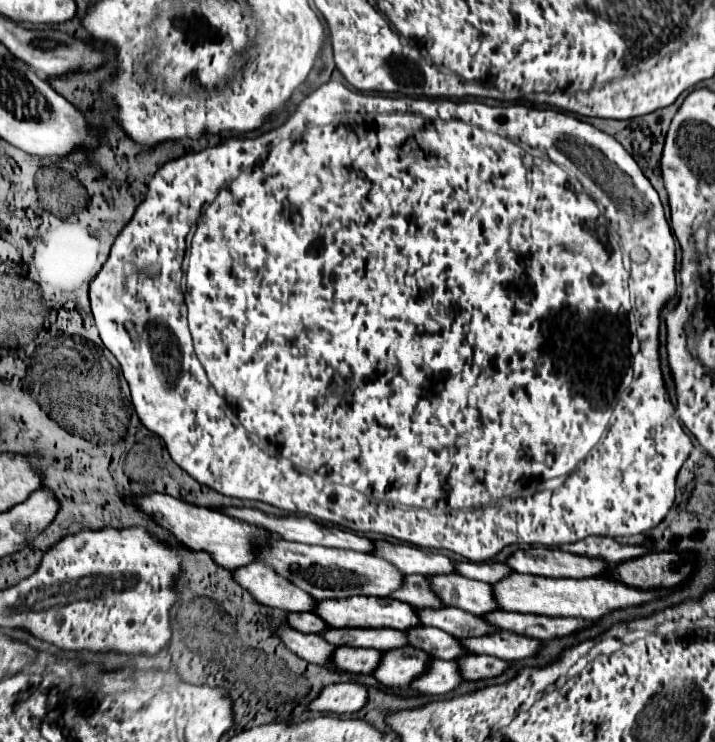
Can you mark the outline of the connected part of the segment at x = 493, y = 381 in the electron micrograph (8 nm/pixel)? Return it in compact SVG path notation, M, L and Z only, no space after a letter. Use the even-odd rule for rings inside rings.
M328 81L322 87L318 87L318 91L314 93L314 103L312 103L312 95L306 97L296 107L296 113L290 115L290 119L282 127L272 129L258 137L244 139L244 141L238 141L238 139L226 141L218 147L208 147L198 153L188 153L180 159L168 161L162 169L158 169L158 173L154 175L154 179L148 185L148 193L146 193L144 201L136 207L134 217L124 225L124 229L116 237L108 261L102 265L100 273L90 283L90 307L92 307L92 315L94 315L102 343L118 359L122 373L130 385L132 405L134 405L142 425L146 429L158 433L164 439L166 449L170 451L170 457L174 459L174 463L178 463L198 483L208 485L228 497L264 501L264 503L280 507L288 513L302 513L306 517L316 517L320 521L328 521L328 523L346 527L352 531L360 531L360 533L380 533L380 535L394 537L398 541L406 541L406 543L426 547L426 549L448 549L448 551L454 551L454 553L466 557L468 561L478 561L478 563L492 559L502 547L512 545L512 543L560 547L564 543L576 543L590 535L600 535L600 537L636 535L636 533L656 527L666 517L668 509L674 503L676 475L678 475L680 467L684 465L684 461L688 459L692 443L690 443L690 437L684 433L680 419L676 417L676 411L664 389L662 371L660 371L660 355L658 355L660 309L676 293L676 273L674 273L676 245L674 245L674 237L670 233L660 197L658 197L656 189L652 187L652 183L642 173L642 169L638 167L638 163L632 159L632 155L612 135L596 129L594 125L590 125L586 121L576 119L572 113L564 113L564 111L550 109L550 107L522 105L522 103L512 103L512 105L514 107L510 107L510 105L490 107L490 105L484 105L478 101L412 99L412 97L380 97L380 95L376 97L376 95L364 95L358 91L350 91L342 83ZM360 157L366 157L366 163L356 169L356 161ZM186 254L189 255L189 266L185 273L185 305L182 303L184 293L180 289L180 281L184 275L182 262ZM634 334L640 341L640 351L634 355L632 361L630 343L626 343L626 341L632 339Z

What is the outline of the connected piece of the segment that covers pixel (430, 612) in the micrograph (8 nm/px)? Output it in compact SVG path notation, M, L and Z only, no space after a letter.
M440 607L440 609L416 609L416 615L422 625L438 627L454 637L480 637L494 633L496 629L490 627L482 617L470 615L458 607Z

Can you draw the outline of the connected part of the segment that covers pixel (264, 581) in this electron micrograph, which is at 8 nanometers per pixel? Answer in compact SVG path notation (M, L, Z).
M250 563L232 571L234 581L262 605L282 611L312 611L314 599L306 591L298 591L292 583L286 583L280 575L274 575L270 567L262 563Z

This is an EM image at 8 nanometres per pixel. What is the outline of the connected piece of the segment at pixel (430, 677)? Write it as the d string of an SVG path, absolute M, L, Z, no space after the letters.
M430 659L430 669L426 675L420 675L410 683L410 689L428 693L428 695L444 695L452 691L462 677L458 675L454 661L442 661L442 659Z

